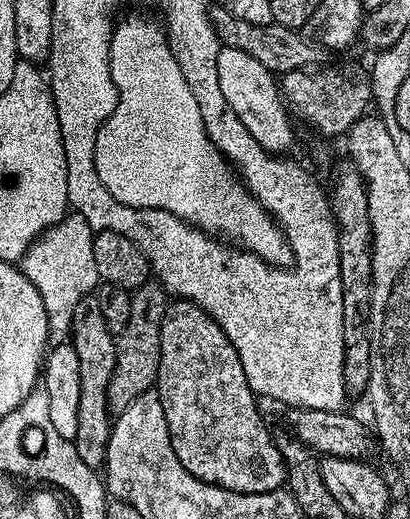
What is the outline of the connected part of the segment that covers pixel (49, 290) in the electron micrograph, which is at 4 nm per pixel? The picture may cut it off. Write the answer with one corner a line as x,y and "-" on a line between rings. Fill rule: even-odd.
70,213
43,231
20,260
20,269
28,281
36,285
36,293
40,293
40,301
44,303
51,344
57,345
69,340
72,313
79,310
81,304
78,302
88,291
93,292
99,286
96,261
92,258
94,237
95,232
86,224
84,217

